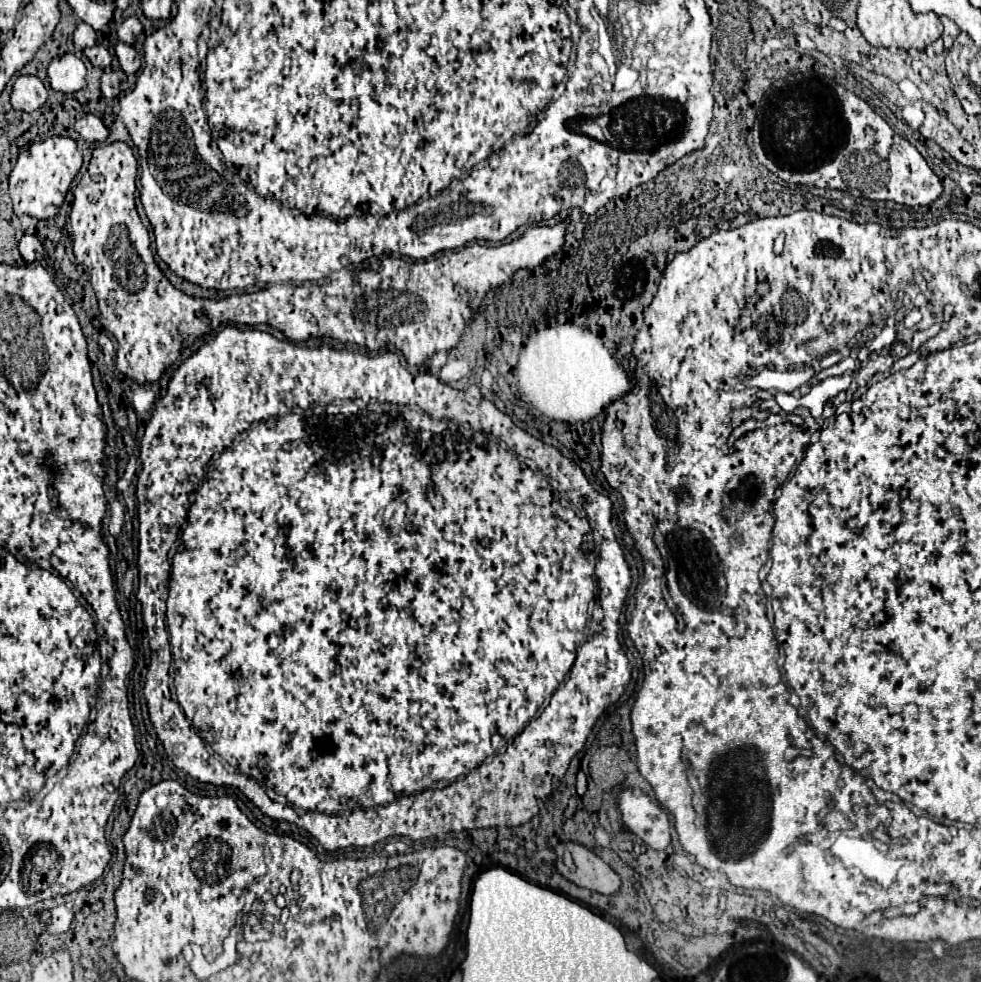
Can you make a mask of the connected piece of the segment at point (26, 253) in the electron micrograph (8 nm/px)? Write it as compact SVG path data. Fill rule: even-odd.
M22 235L22 239L20 239L20 255L24 257L26 263L44 259L44 247L38 241L36 235Z

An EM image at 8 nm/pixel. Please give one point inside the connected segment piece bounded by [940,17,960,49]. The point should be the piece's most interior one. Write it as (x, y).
(951, 30)

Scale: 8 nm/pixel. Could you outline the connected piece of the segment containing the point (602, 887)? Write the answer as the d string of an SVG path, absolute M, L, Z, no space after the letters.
M568 841L554 847L556 871L578 887L612 895L620 889L620 877L588 847Z

